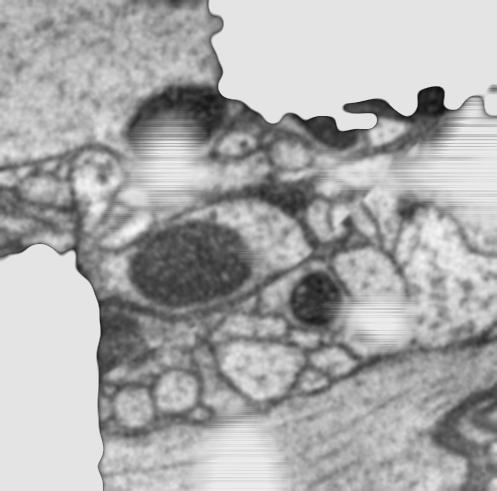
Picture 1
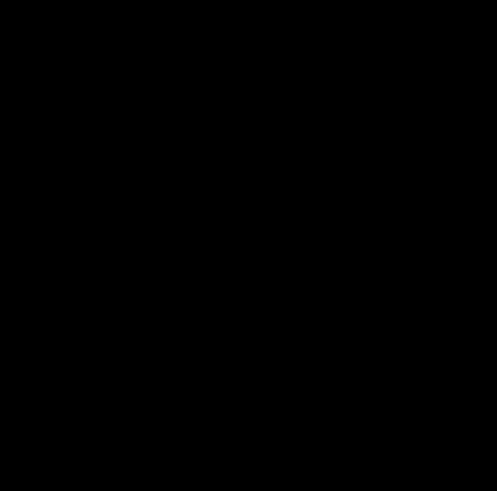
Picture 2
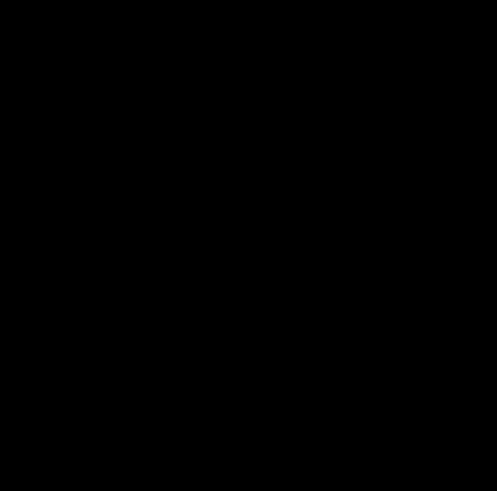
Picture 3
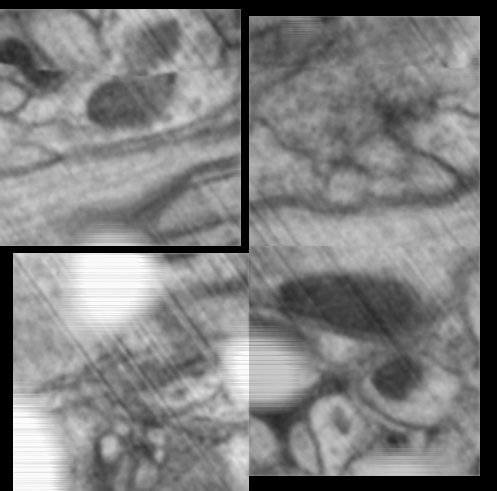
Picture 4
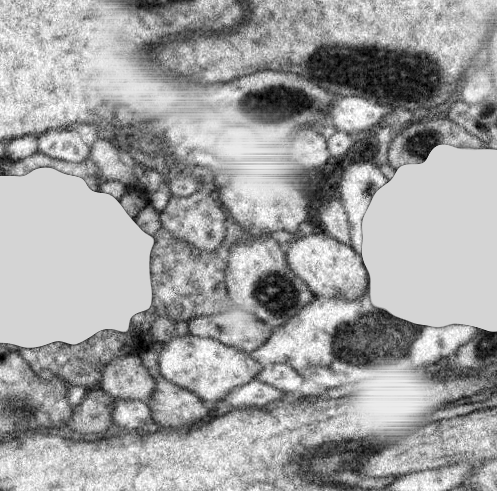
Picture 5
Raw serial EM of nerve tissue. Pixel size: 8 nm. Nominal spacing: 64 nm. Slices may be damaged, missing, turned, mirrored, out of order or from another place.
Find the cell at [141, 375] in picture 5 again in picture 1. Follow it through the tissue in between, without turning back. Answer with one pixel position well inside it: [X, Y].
[176, 393]

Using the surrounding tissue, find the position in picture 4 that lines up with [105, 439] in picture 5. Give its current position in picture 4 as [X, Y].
[350, 208]

